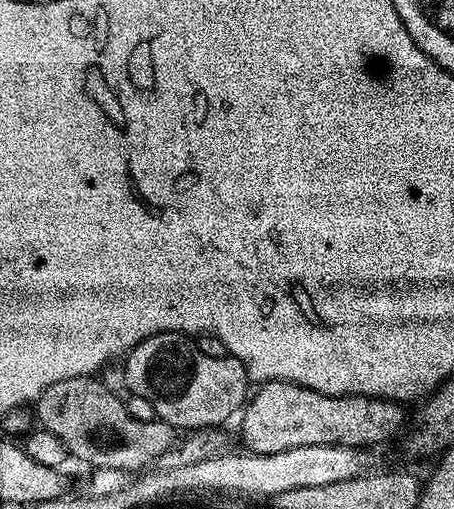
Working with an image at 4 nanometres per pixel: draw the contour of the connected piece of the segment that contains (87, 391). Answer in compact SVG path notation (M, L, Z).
M96 375L63 378L63 382L47 386L35 402L40 427L55 434L67 446L70 457L90 464L90 469L114 468L127 474L148 469L156 456L157 459L164 457L174 447L175 429L162 420L139 422L139 418L131 418L124 399L97 379L101 378Z

